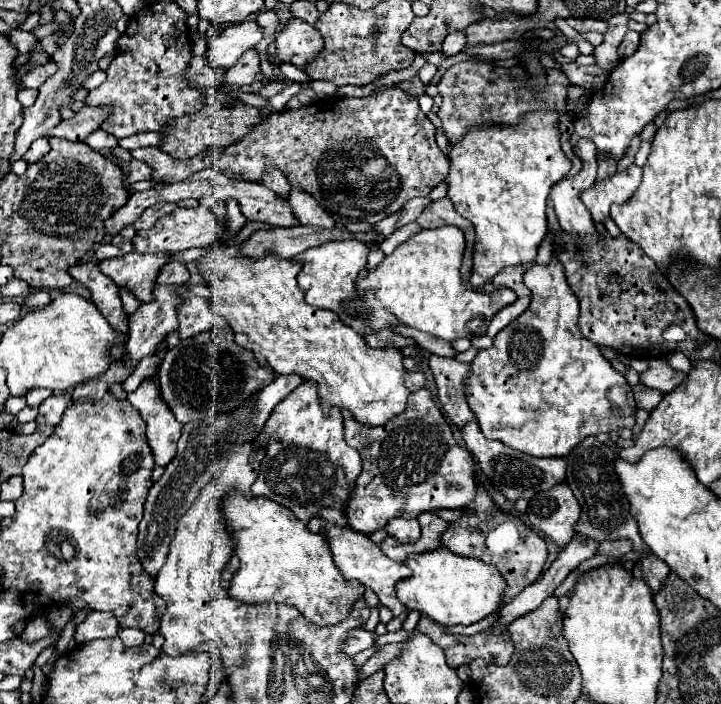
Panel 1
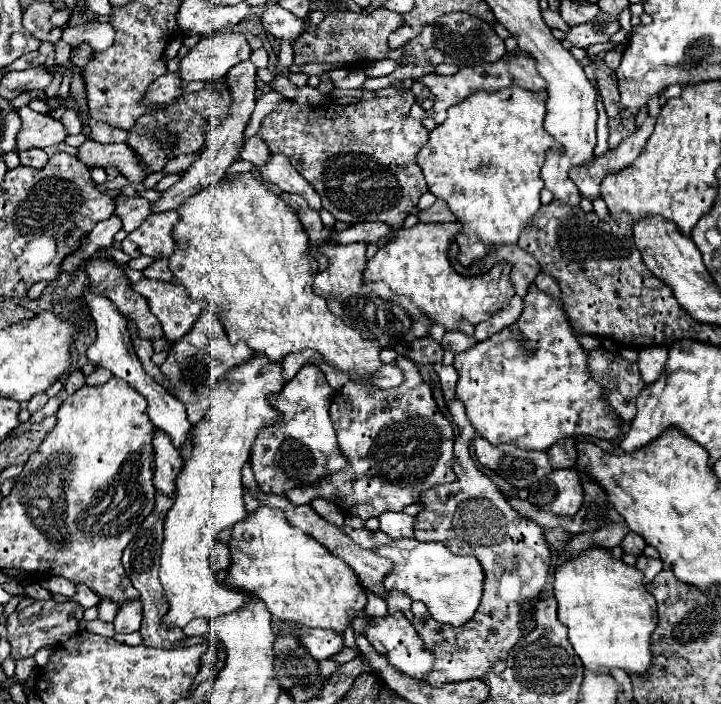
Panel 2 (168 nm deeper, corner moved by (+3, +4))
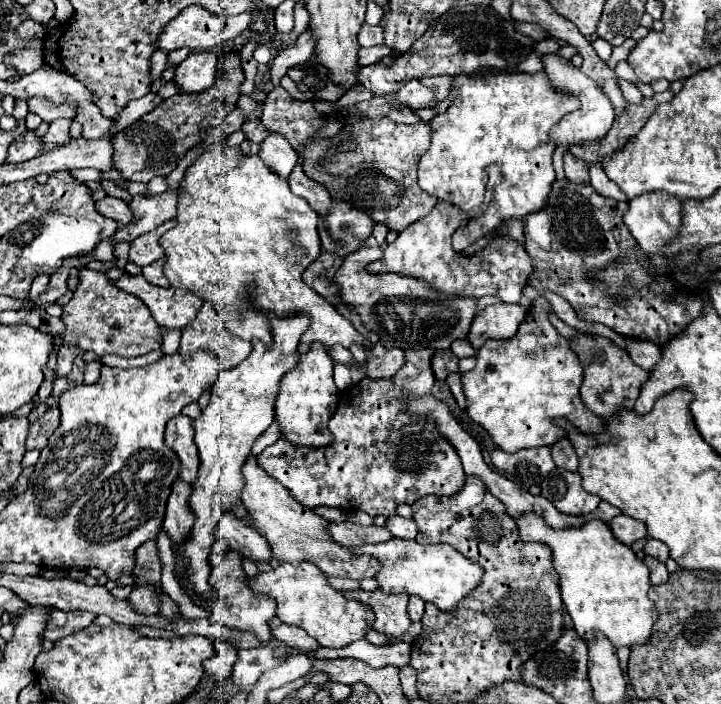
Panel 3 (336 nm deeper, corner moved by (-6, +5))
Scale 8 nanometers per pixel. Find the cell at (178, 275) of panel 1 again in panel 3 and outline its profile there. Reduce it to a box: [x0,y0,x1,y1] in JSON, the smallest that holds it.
[142,260,168,286]

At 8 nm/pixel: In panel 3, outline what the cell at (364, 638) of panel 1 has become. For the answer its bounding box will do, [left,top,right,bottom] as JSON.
[270,618,320,652]

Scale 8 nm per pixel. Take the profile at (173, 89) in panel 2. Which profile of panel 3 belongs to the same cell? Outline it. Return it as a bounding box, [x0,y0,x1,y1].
[114,92,162,132]

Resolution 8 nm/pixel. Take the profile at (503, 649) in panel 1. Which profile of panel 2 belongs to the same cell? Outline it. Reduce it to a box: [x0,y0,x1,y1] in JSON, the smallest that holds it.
[411,363,551,687]

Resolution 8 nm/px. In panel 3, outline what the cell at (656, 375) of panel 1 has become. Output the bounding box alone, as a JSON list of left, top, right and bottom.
[626,340,662,372]

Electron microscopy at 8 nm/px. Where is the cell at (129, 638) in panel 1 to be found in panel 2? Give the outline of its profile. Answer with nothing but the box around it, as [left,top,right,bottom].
[115,599,141,633]

